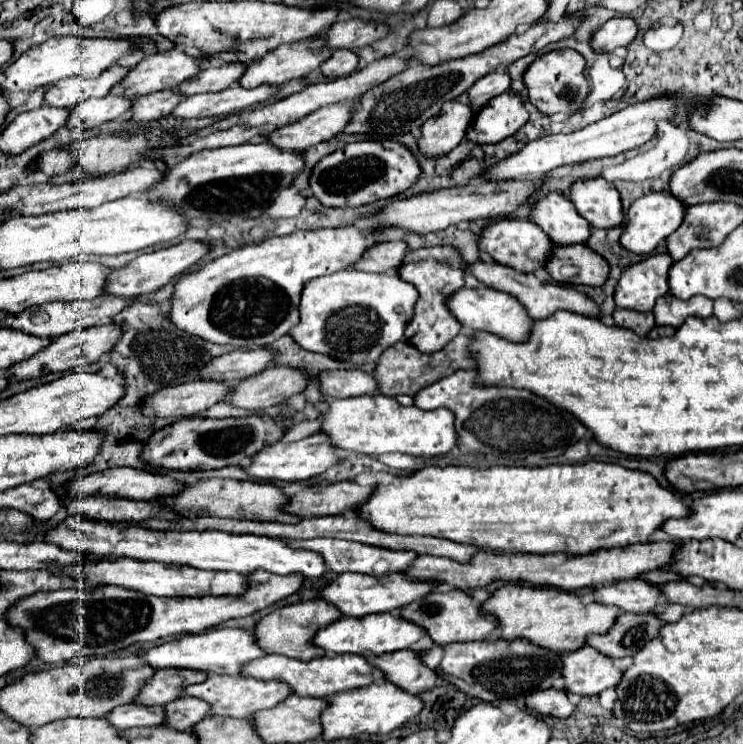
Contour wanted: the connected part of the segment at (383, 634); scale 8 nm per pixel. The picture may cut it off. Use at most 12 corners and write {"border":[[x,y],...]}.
{"border":[[391,613],[341,617],[315,633],[331,655],[411,649],[423,629]]}

